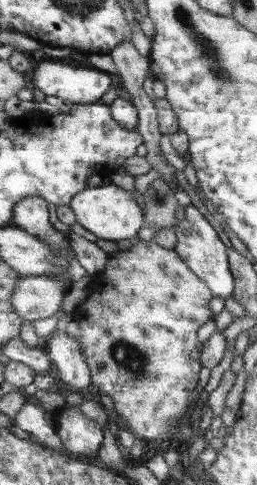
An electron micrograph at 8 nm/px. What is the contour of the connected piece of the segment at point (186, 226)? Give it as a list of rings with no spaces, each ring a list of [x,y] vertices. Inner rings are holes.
[[[198,204],[186,209],[186,217],[176,225],[179,243],[176,250],[194,272],[213,290],[213,293],[226,300],[235,295],[237,277],[232,269],[228,244],[218,225],[208,217],[207,211]]]

